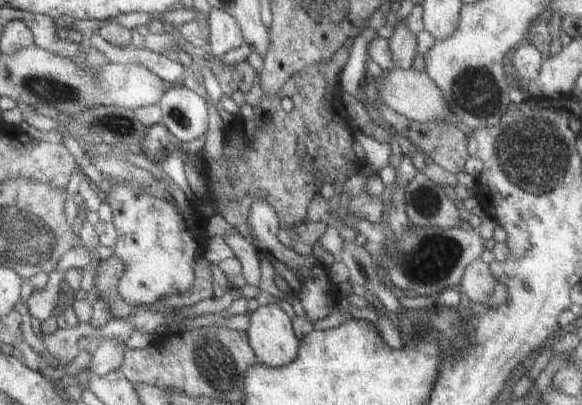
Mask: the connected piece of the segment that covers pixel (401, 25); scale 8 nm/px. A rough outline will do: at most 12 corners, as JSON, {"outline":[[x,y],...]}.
{"outline":[[400,19],[388,49],[396,68],[412,69],[416,37]]}

